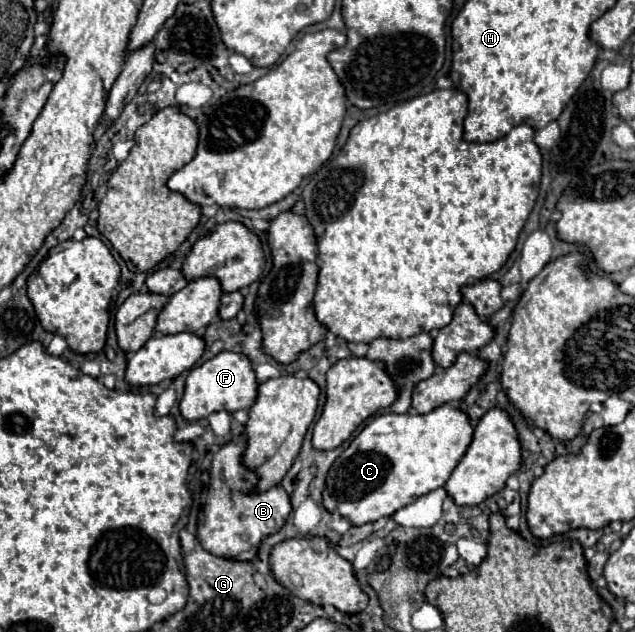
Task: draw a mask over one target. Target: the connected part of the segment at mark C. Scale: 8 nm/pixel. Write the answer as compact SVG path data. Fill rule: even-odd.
M441 405L425 415L419 413L377 415L333 463L327 477L327 489L323 491L325 509L331 513L335 511L341 513L341 517L351 519L353 525L365 525L381 517L393 515L397 509L413 503L413 499L419 499L421 495L427 495L429 491L435 491L437 487L443 487L447 483L453 469L469 449L473 441L473 431L475 429L469 417L461 409L451 405Z

